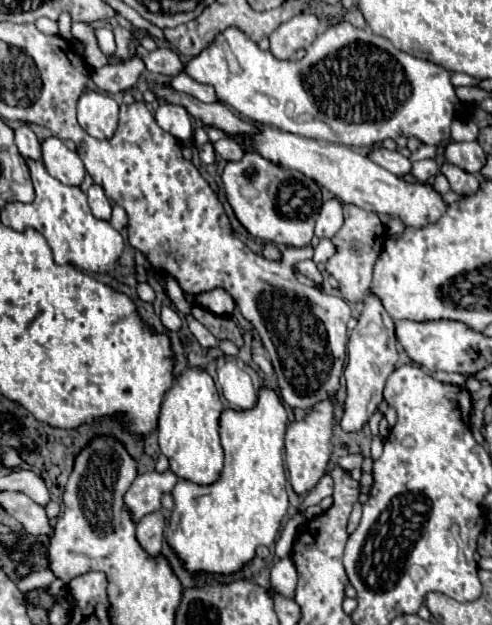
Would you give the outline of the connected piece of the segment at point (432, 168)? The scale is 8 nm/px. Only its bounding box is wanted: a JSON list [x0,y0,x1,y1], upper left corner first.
[412,159,440,183]

